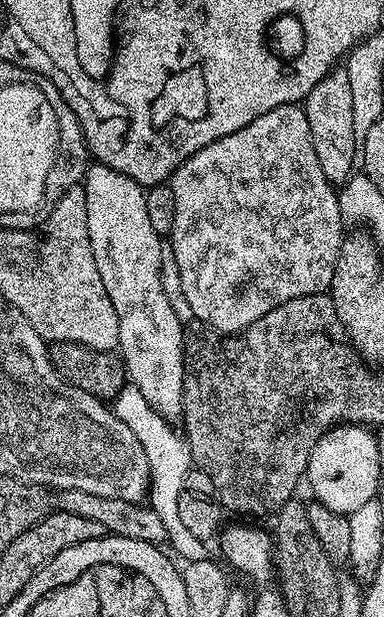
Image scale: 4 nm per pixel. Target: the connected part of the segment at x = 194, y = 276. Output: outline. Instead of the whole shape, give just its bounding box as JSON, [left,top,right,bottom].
[169,103,345,333]

